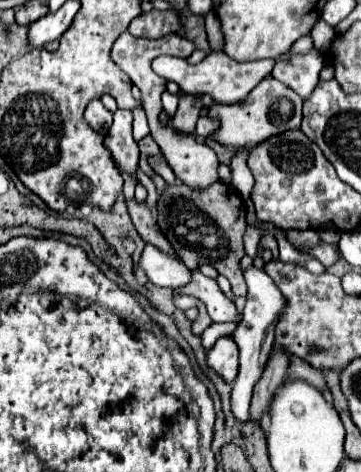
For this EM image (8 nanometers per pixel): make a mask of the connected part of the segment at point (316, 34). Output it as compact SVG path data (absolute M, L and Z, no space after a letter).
M319 19L311 29L311 39L315 41L317 51L325 51L329 47L331 39L335 39L335 31L331 25L327 25L323 19Z

